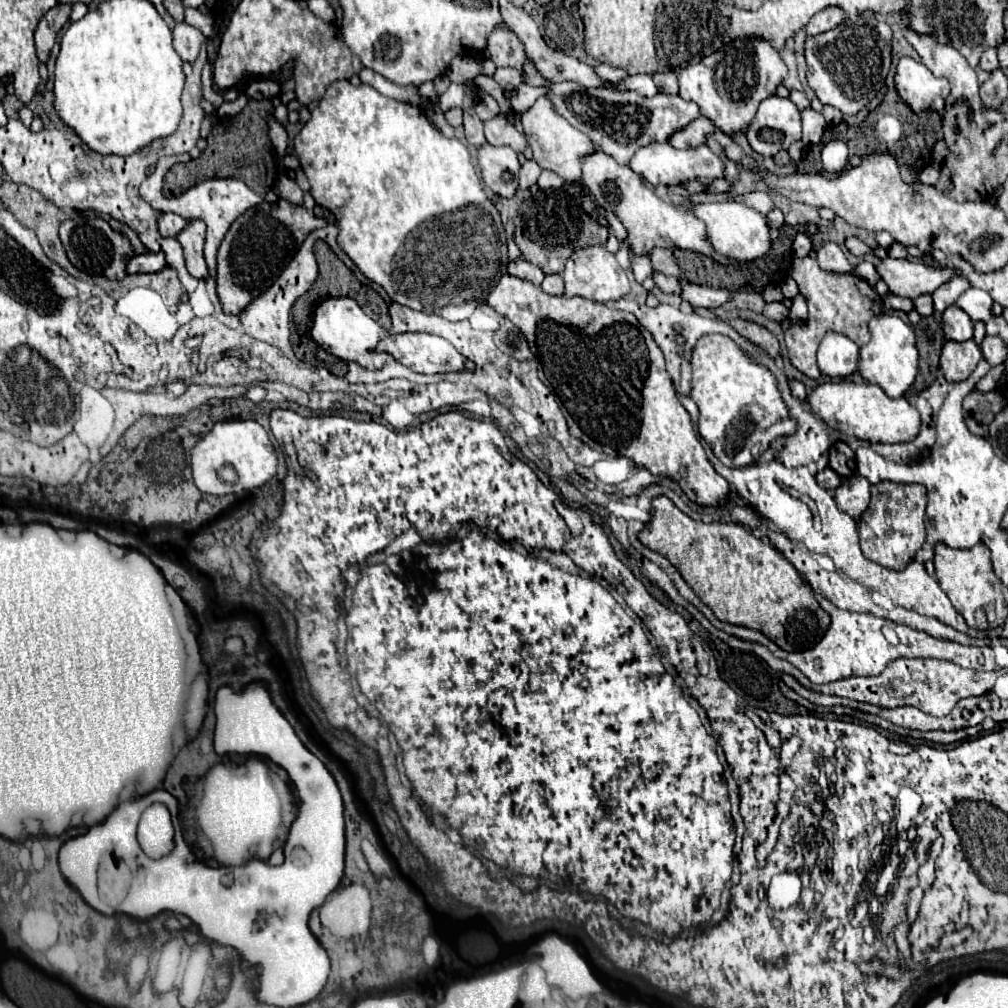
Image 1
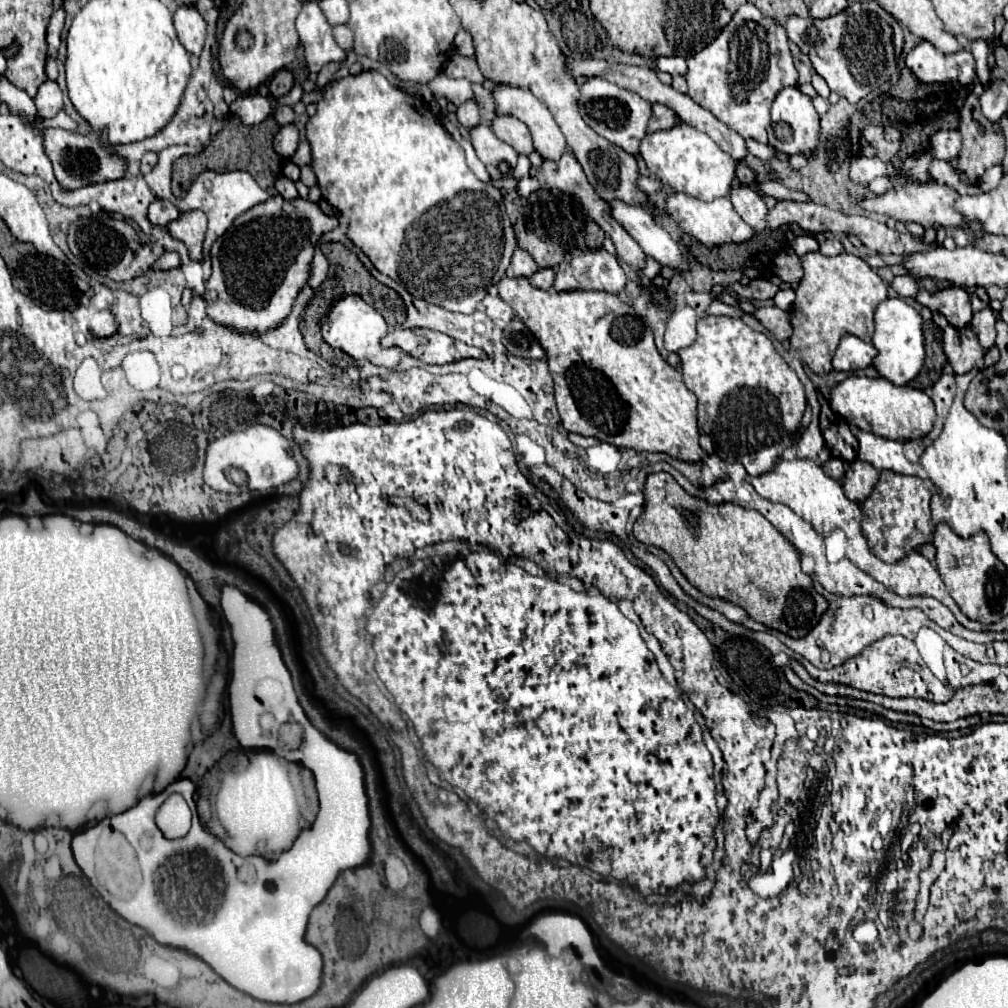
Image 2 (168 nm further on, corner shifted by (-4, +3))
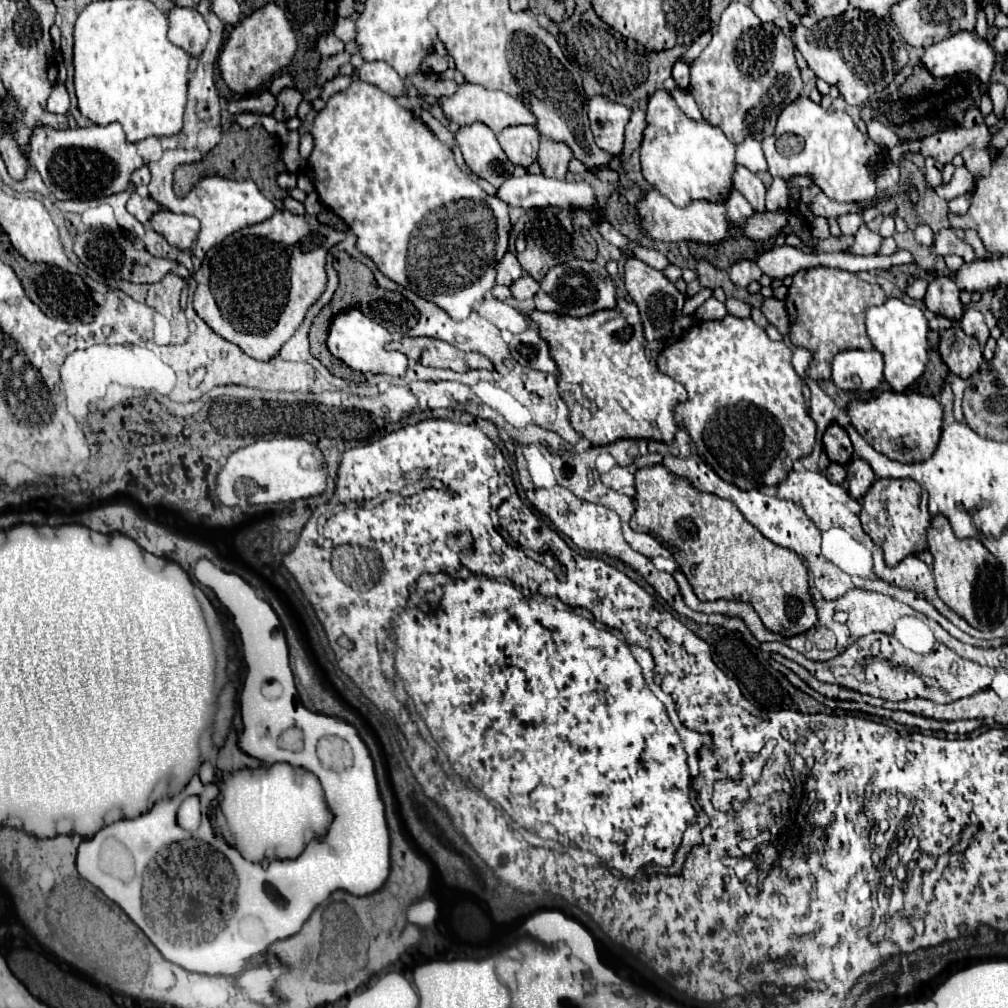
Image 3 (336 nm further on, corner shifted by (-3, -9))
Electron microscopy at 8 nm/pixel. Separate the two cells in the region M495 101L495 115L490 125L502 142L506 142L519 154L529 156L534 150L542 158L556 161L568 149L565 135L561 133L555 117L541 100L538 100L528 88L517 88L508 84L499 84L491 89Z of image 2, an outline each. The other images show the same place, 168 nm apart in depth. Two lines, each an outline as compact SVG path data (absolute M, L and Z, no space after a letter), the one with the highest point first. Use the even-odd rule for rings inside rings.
M499 84L491 89L493 101L495 101L495 115L510 115L510 117L518 118L531 131L534 150L542 158L556 161L561 159L561 155L568 149L568 144L565 141L565 135L561 133L559 125L555 122L555 117L549 111L541 100L538 100L533 92L528 88L517 88L508 84Z
M510 115L496 116L490 125L497 138L514 148L518 155L529 156L534 151L531 131L527 124L518 118L510 117Z

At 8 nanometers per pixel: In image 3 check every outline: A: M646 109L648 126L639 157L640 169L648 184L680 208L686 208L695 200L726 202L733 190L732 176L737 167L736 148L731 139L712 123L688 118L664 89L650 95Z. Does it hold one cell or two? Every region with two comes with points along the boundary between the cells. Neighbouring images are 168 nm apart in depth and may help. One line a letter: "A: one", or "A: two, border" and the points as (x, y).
A: one

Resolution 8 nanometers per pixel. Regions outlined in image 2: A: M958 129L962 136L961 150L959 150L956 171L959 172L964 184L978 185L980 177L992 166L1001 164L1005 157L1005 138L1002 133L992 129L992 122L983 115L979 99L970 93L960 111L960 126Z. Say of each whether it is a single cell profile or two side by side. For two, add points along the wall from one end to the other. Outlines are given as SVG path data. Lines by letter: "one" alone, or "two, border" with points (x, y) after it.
A: one

